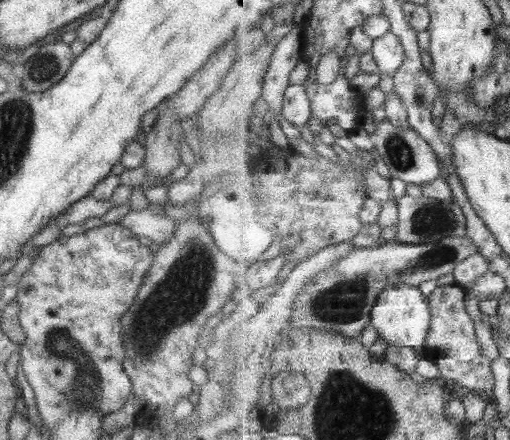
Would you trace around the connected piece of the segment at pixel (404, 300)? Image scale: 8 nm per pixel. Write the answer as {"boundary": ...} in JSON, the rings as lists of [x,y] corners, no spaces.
{"boundary":[[[402,284],[386,288],[382,292],[372,310],[370,324],[376,328],[378,336],[386,340],[388,345],[415,347],[424,346],[432,322],[433,314],[428,298],[424,297],[418,287]]]}

